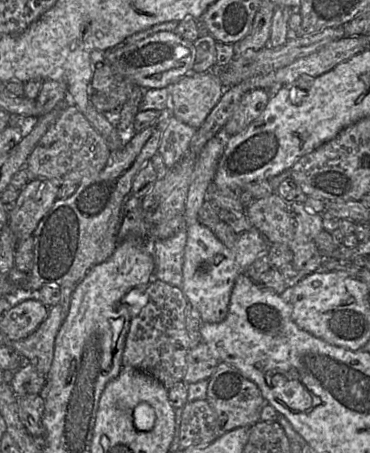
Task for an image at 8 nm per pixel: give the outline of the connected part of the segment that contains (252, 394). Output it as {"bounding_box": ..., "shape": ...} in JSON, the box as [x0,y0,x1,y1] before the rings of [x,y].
{"bounding_box":[207,362,266,435],"shape":[[[219,362],[208,379],[207,403],[215,412],[220,423],[220,435],[239,427],[251,427],[260,420],[260,413],[266,404],[260,389],[255,383],[246,379],[233,366]]]}

